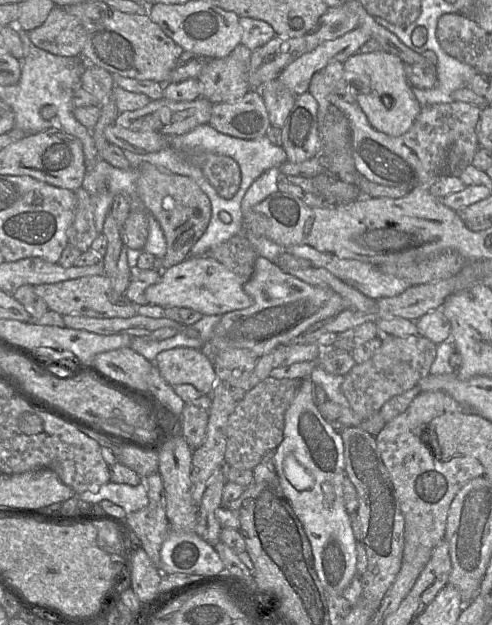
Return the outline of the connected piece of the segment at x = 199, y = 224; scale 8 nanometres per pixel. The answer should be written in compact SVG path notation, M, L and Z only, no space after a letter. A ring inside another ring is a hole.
M150 163L139 167L136 190L146 211L158 221L166 238L167 251L160 260L161 269L181 263L209 225L211 202L208 197L192 177Z

